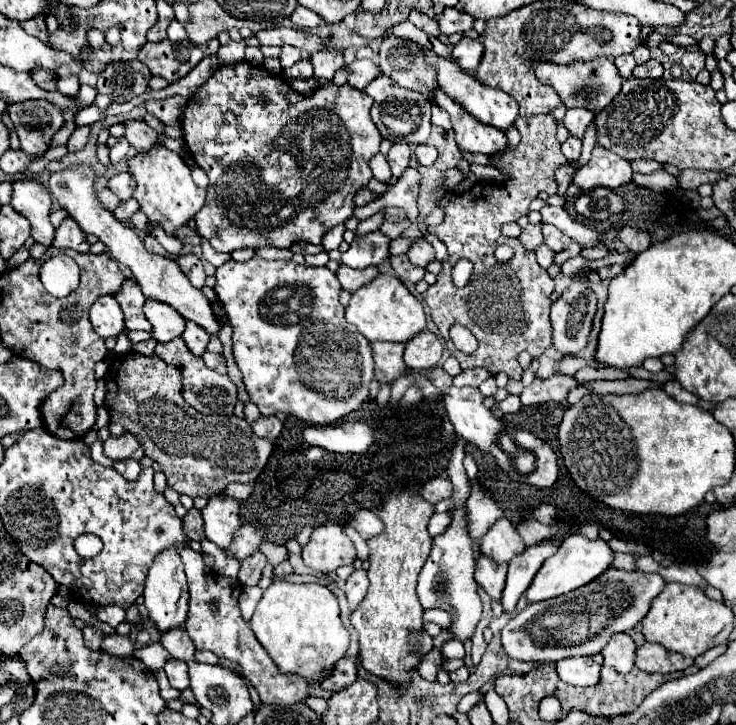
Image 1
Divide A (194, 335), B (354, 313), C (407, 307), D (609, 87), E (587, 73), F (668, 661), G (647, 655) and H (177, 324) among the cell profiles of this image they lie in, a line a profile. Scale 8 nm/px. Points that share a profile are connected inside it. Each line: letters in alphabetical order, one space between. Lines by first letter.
A
B C
D E
F G
H

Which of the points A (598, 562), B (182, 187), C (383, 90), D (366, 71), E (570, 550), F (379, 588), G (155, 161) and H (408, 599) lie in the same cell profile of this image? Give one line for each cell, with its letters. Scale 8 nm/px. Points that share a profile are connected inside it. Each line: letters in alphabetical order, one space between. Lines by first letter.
A E
B G
C
D
F H

